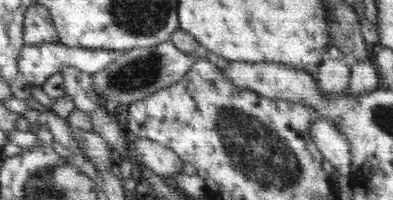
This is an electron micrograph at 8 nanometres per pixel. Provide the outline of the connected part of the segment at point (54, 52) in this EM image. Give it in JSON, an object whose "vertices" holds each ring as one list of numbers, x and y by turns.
{"vertices":[[43,42,39,45,25,44,18,55,18,70,21,77,31,85,43,85,51,75,61,71,63,67,76,67,87,74,94,74,109,67,113,61,121,57,122,51,105,49,87,49,85,47,67,46,61,42]]}

